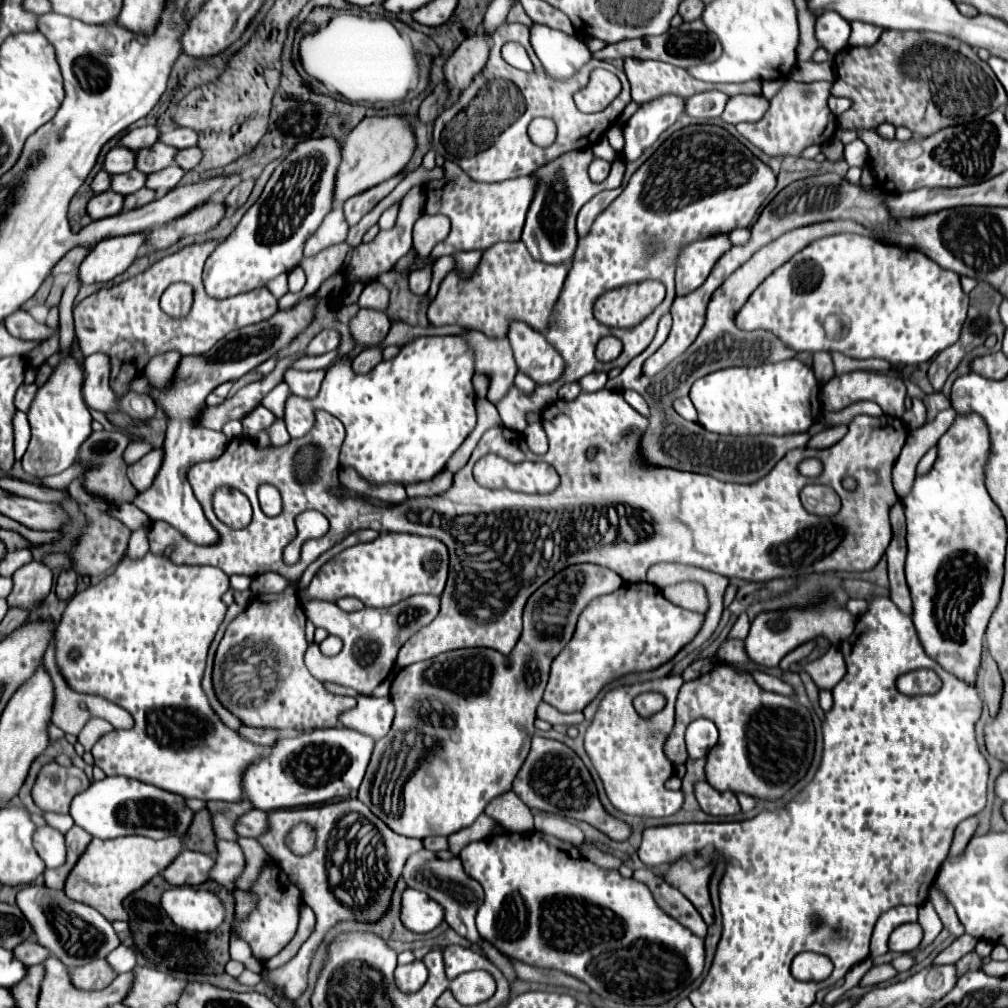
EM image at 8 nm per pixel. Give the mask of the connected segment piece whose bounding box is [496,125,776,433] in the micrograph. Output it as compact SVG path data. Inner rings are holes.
M690 125L684 127L676 133L672 133L658 149L656 153L632 175L632 179L628 181L628 185L624 187L624 191L618 195L616 201L612 201L592 223L592 229L588 235L578 239L578 249L572 261L572 269L564 281L562 293L558 297L558 301L554 303L552 309L552 317L548 323L548 329L544 331L544 337L548 339L548 343L562 355L564 359L564 373L556 383L550 385L536 385L534 393L524 393L520 391L516 385L512 385L508 389L508 393L496 403L496 409L500 413L500 419L504 423L504 427L522 433L526 429L526 415L528 413L540 413L542 409L546 409L548 405L552 405L556 401L556 393L562 385L566 383L574 383L578 379L582 379L584 375L592 373L592 371L610 371L614 367L624 367L628 365L636 355L640 355L652 341L656 333L656 325L660 321L660 317L664 313L670 311L670 305L674 301L674 255L672 251L676 251L676 247L700 239L700 237L712 237L712 235L720 235L720 233L730 233L736 227L750 227L760 205L766 201L766 197L774 191L776 187L776 175L772 173L772 169L768 165L764 165L760 159L756 159L738 139L734 139L728 131L724 131L722 127L714 127L714 125ZM656 237L656 241L662 243L662 249L654 255L648 253L648 245L650 241ZM644 279L658 279L666 285L668 295L662 301L660 307L654 309L652 315L648 315L640 325L632 327L632 329L612 329L610 333L614 337L618 337L624 345L620 357L616 357L610 363L602 363L596 359L596 345L602 337L608 335L608 327L598 323L592 315L592 305L596 301L596 297L600 297L604 291L608 289L616 289L620 285L626 283L638 283Z

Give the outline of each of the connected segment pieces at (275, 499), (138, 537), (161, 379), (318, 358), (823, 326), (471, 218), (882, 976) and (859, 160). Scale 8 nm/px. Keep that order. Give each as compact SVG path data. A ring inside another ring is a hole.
M268 483L260 485L258 499L260 499L260 507L262 507L262 511L266 515L270 515L270 517L280 515L280 511L282 511L282 497L280 497L280 493L278 493L278 489L274 485L268 485Z
M146 526L131 533L130 545L128 545L128 555L132 555L132 559L142 557L142 555L148 551L148 533L149 527Z
M170 351L170 353L162 353L162 355L154 355L150 359L150 363L146 365L144 369L144 375L148 377L148 381L154 385L154 387L166 387L174 375L174 369L180 361L180 353L176 351Z
M338 349L328 351L324 355L306 355L294 363L294 369L326 369L338 357Z
M836 233L836 235L828 235L822 239L812 241L808 247L804 247L800 253L796 253L788 263L784 263L782 267L778 267L772 275L768 275L760 287L750 295L750 299L746 301L746 305L740 309L740 313L736 315L736 325L744 331L754 331L754 329L768 329L772 331L786 347L790 347L796 353L818 353L818 351L838 351L846 357L854 357L854 359L870 359L870 357L880 357L890 361L892 365L920 365L924 361L930 361L934 355L938 355L940 351L944 351L948 345L956 343L956 339L960 337L960 329L962 323L966 319L966 311L968 311L968 295L962 291L960 287L960 275L946 271L942 267L938 267L936 263L932 263L932 259L928 259L926 255L900 255L900 251L896 251L896 247L884 247L884 243L874 243L872 239L864 237L864 235L856 235L856 233Z
M444 163L446 177L442 181L432 181L426 187L426 207L428 215L444 213L452 221L450 235L446 241L438 243L432 249L432 257L452 255L456 251L486 251L498 241L518 241L522 233L522 225L528 213L528 207L536 195L538 179L534 175L516 177L500 183L478 183L470 179L456 163Z
M886 963L886 965L878 965L878 967L872 967L872 969L862 977L860 985L864 985L864 987L872 987L872 985L890 981L890 979L894 979L896 975L898 975L898 971L896 971L890 963Z
M860 139L844 145L844 161L850 167L864 167L868 161L868 147L864 147L864 143Z

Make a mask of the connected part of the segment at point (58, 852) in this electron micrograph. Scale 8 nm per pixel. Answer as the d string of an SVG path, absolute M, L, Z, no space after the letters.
M38 827L38 833L34 835L34 849L38 851L40 859L46 863L48 869L62 867L66 861L66 847L64 847L64 835L52 827Z

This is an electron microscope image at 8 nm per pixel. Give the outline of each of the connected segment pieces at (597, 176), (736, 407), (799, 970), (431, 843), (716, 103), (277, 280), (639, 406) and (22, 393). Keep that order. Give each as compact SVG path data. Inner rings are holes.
M594 159L590 163L590 179L594 183L602 183L610 173L610 163L604 163L602 159Z
M800 359L764 363L758 367L730 367L698 379L690 389L690 399L698 409L698 423L706 431L722 435L792 435L808 431L820 415L820 383L814 371Z
M798 953L792 961L792 975L798 981L823 981L833 970L833 963L822 954Z
M426 837L424 839L424 847L432 849L432 851L444 851L448 849L448 837Z
M720 91L698 93L684 101L684 113L690 117L698 117L698 119L720 117L726 107L726 101L728 101L728 97Z
M282 273L282 275L278 275L278 277L274 277L274 279L270 279L268 283L266 283L266 287L276 295L276 297L282 297L286 291L288 291L288 283L286 283L286 273Z
M624 391L624 399L630 407L634 407L640 415L648 415L648 407L644 407L644 399L636 391Z
M22 385L22 387L20 387L20 391L16 393L16 399L14 399L16 409L18 409L18 411L28 413L28 409L30 409L30 405L32 405L34 397L36 397L36 391L38 391L38 387L36 387L36 385Z

